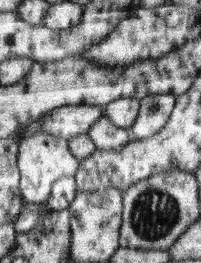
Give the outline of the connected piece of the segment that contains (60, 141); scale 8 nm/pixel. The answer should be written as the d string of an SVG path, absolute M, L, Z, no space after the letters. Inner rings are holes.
M36 132L22 137L19 143L18 165L21 171L21 194L24 204L46 204L55 182L62 177L75 176L79 170L79 159L71 153L70 142L63 137Z

